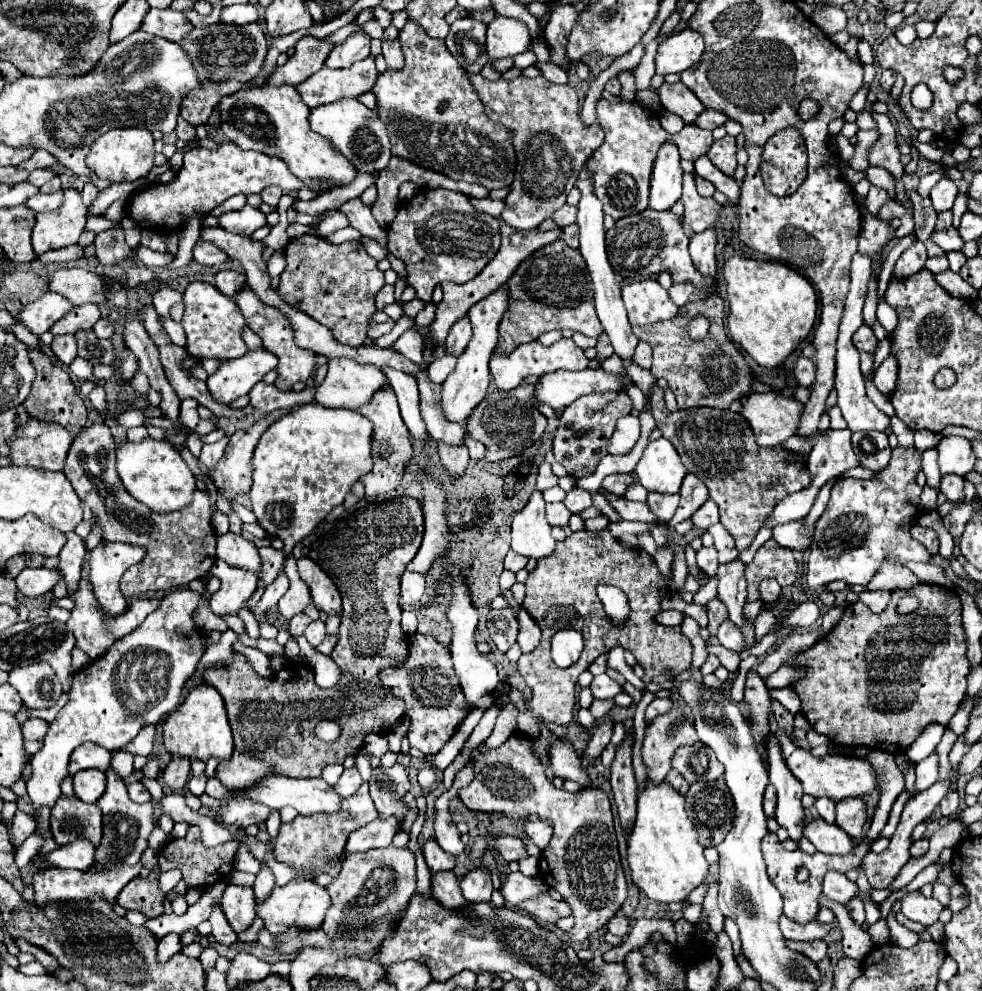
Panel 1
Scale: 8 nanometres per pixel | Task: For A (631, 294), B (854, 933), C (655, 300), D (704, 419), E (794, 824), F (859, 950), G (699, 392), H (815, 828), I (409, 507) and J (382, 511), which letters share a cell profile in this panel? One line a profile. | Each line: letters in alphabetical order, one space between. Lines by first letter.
A C
B F
D
E
G
H
I J

